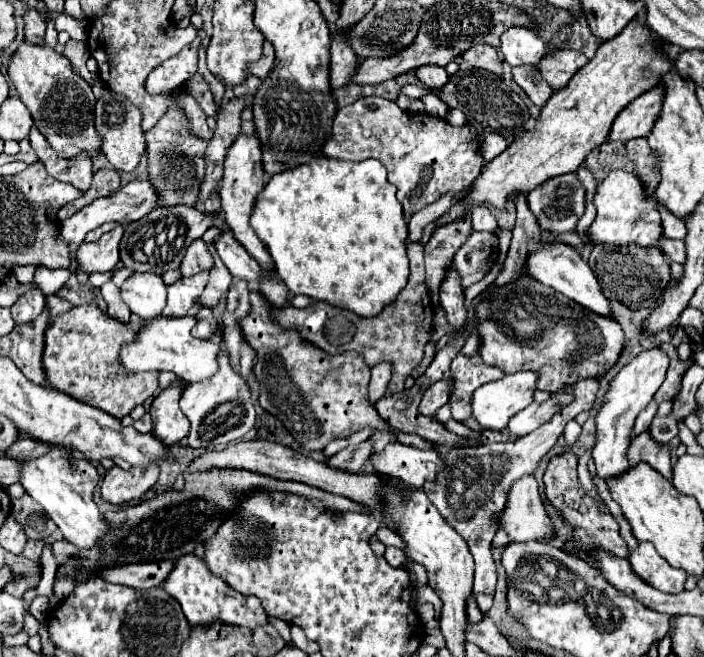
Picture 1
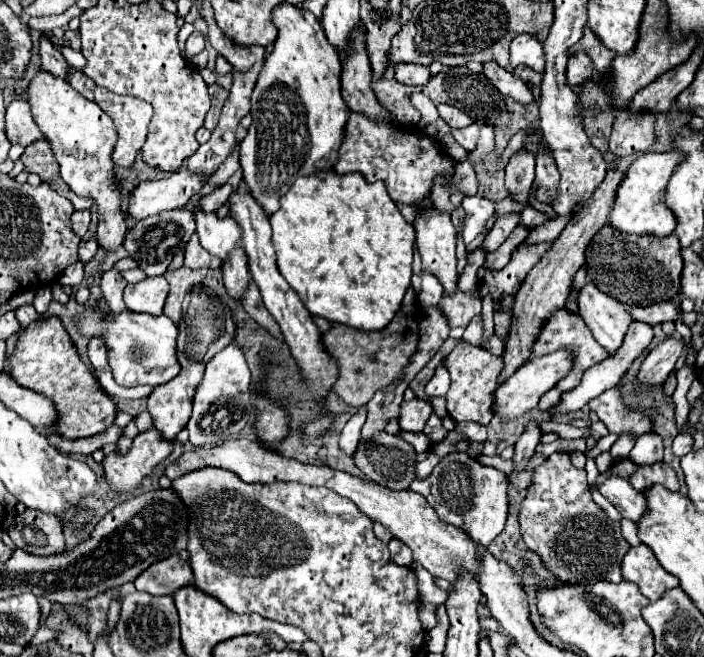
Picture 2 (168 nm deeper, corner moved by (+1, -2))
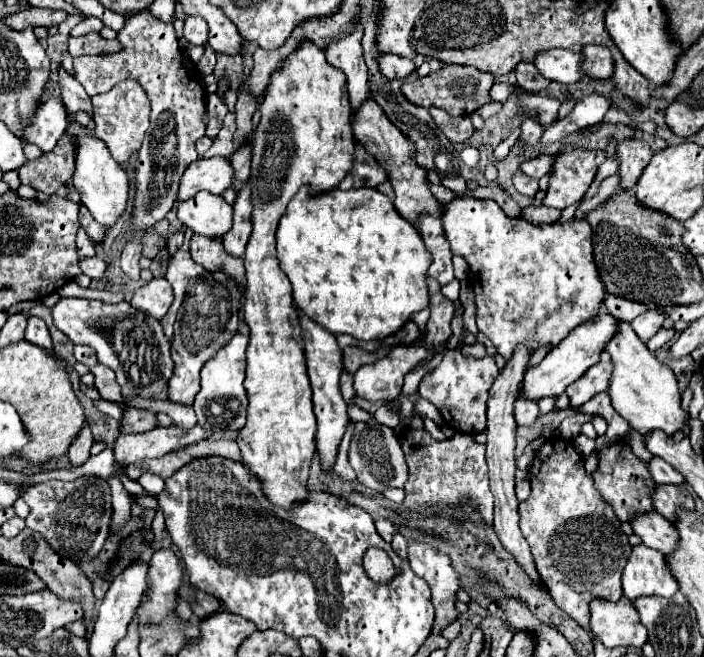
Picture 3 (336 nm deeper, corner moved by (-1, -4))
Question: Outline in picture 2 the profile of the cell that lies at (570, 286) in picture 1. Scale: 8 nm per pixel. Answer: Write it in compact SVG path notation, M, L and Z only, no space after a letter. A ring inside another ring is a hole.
M585 283L577 291L577 307L593 337L609 349L609 353L615 353L615 349L623 343L629 323L633 321L627 309L619 301L595 289L593 283Z

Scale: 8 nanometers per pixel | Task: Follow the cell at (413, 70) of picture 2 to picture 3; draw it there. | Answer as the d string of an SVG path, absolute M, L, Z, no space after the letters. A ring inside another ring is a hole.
M381 55L379 57L379 73L387 79L403 79L415 71L411 59L397 57L397 55Z

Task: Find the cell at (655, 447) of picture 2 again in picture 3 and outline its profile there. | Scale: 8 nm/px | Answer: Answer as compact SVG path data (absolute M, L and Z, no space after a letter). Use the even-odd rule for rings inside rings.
M653 457L649 463L651 475L657 483L661 485L685 485L685 477L681 477L681 473L677 473L677 469L673 469L667 461L663 461L661 457Z

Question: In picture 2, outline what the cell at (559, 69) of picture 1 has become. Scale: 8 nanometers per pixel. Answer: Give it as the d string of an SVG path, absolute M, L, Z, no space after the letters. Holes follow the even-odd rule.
M573 53L567 63L567 83L571 87L577 87L579 83L591 79L593 75L593 63L585 53Z

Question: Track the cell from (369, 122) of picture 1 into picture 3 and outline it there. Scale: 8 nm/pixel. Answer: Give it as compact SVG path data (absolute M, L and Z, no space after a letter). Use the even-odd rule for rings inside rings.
M355 145L355 165L351 175L341 181L341 189L359 189L359 187L375 187L387 181L385 169L365 151L361 145Z

